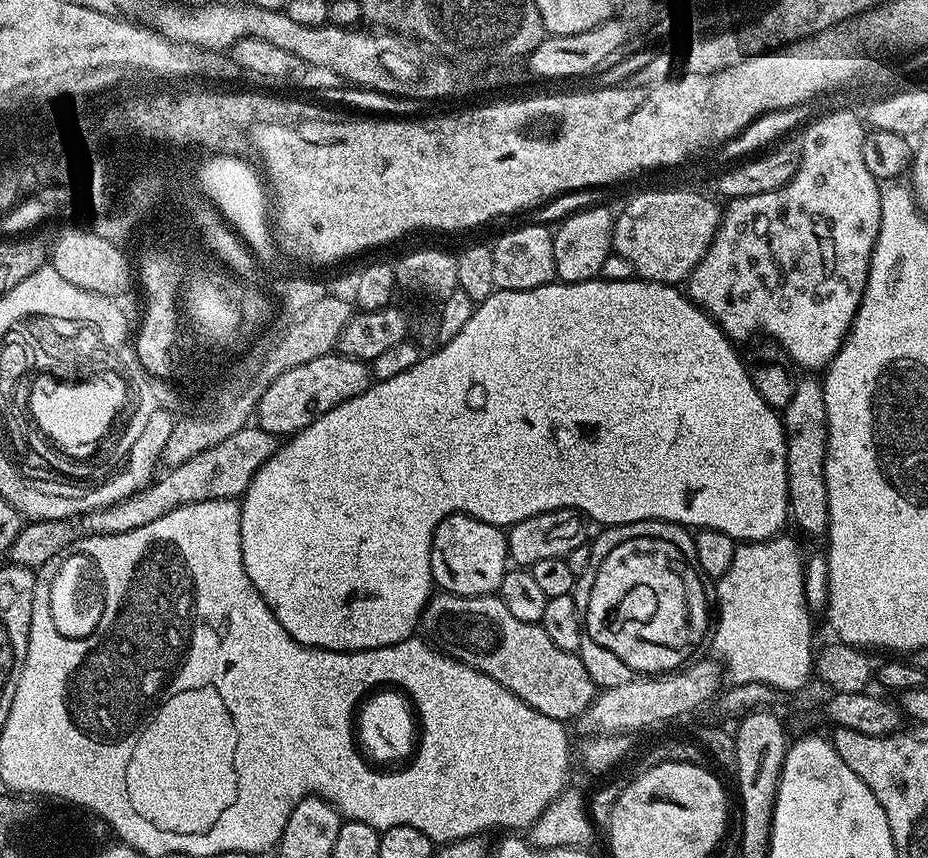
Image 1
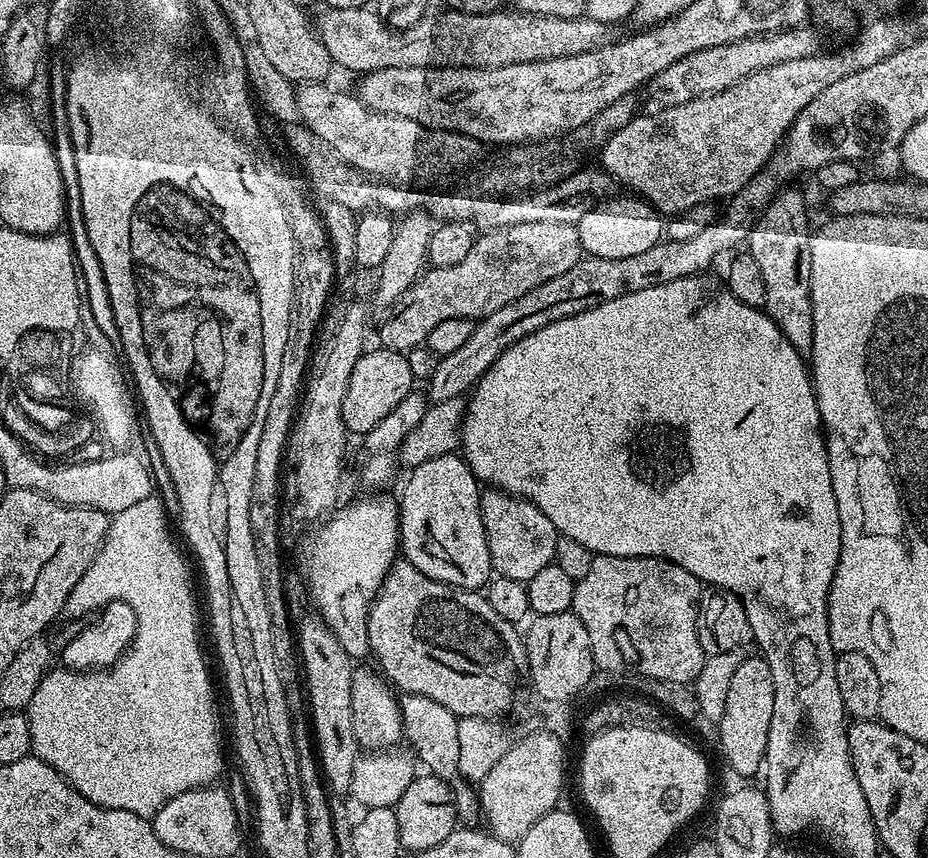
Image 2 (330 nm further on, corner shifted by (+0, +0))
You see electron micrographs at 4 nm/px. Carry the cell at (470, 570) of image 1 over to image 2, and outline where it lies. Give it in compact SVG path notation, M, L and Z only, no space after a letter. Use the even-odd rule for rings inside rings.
M463 455L430 458L407 475L404 493L398 496L403 559L431 580L465 590L483 589L493 570L480 509L482 488Z

